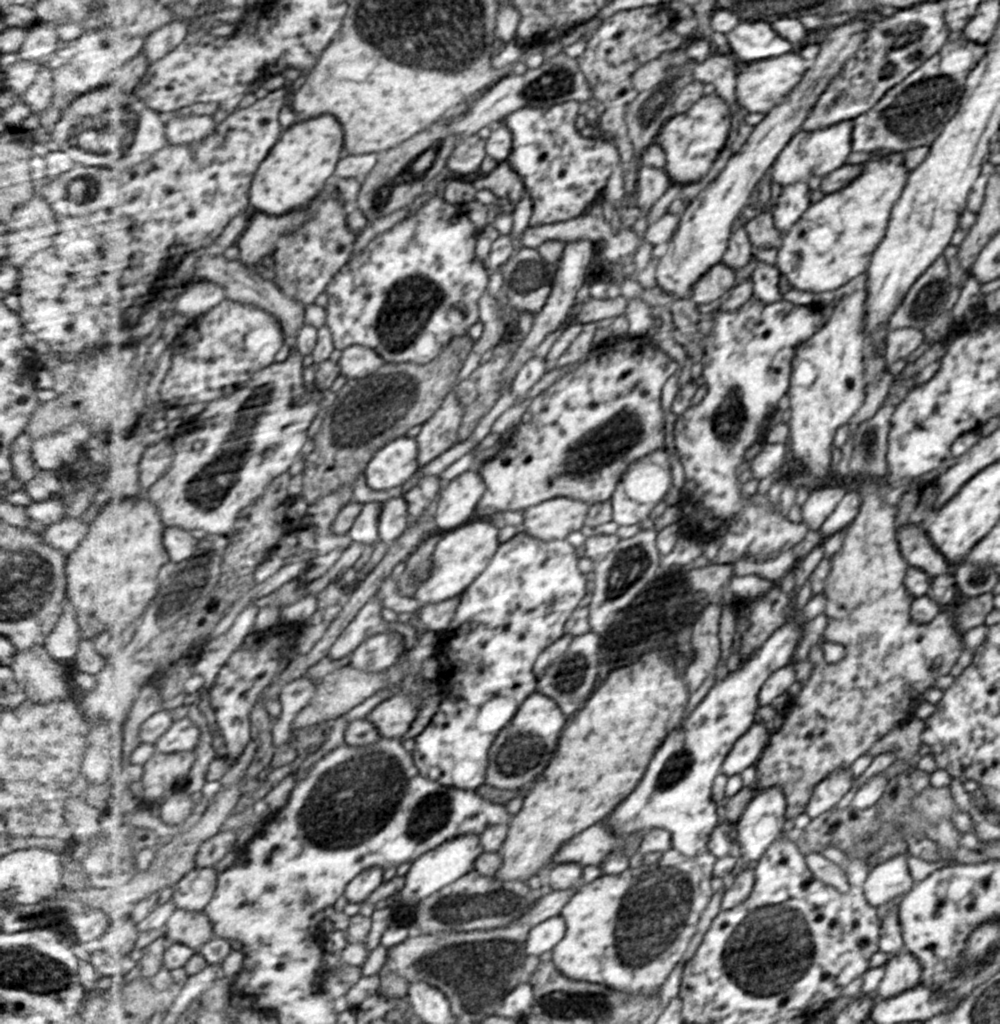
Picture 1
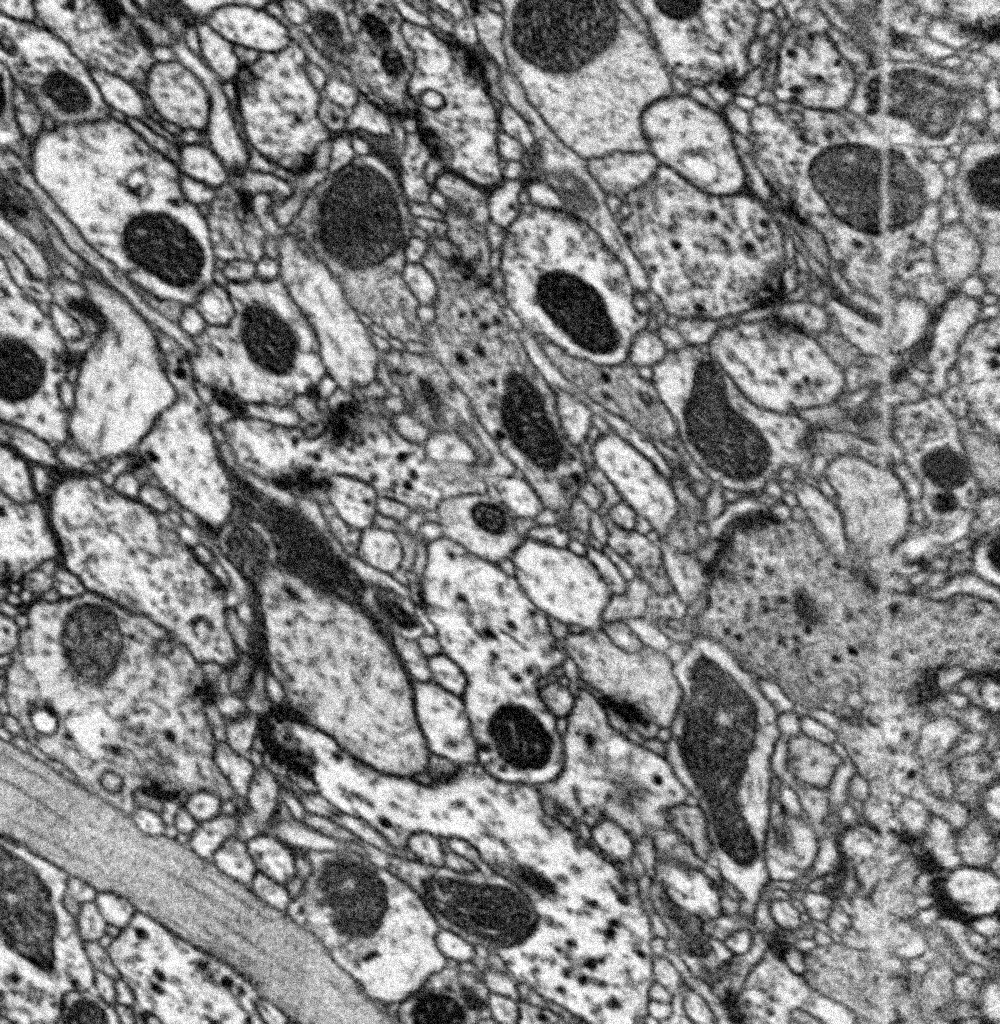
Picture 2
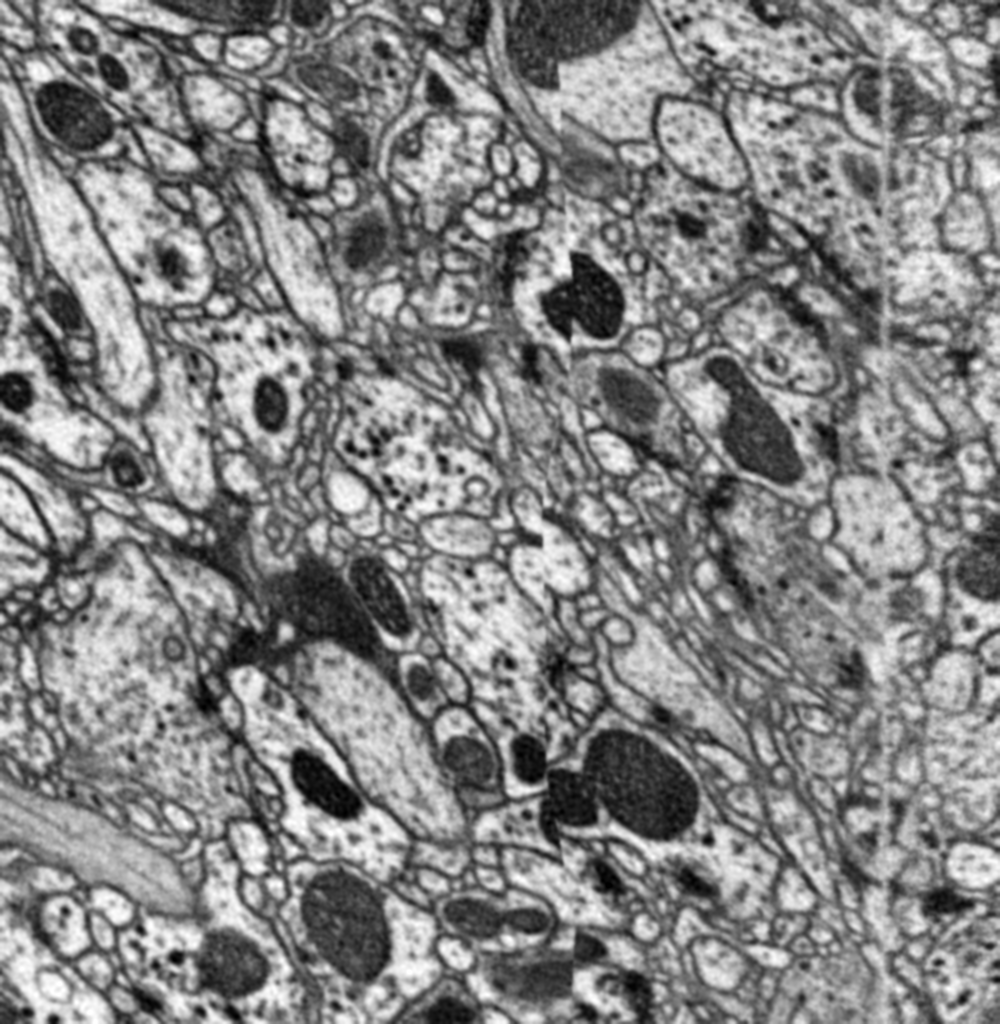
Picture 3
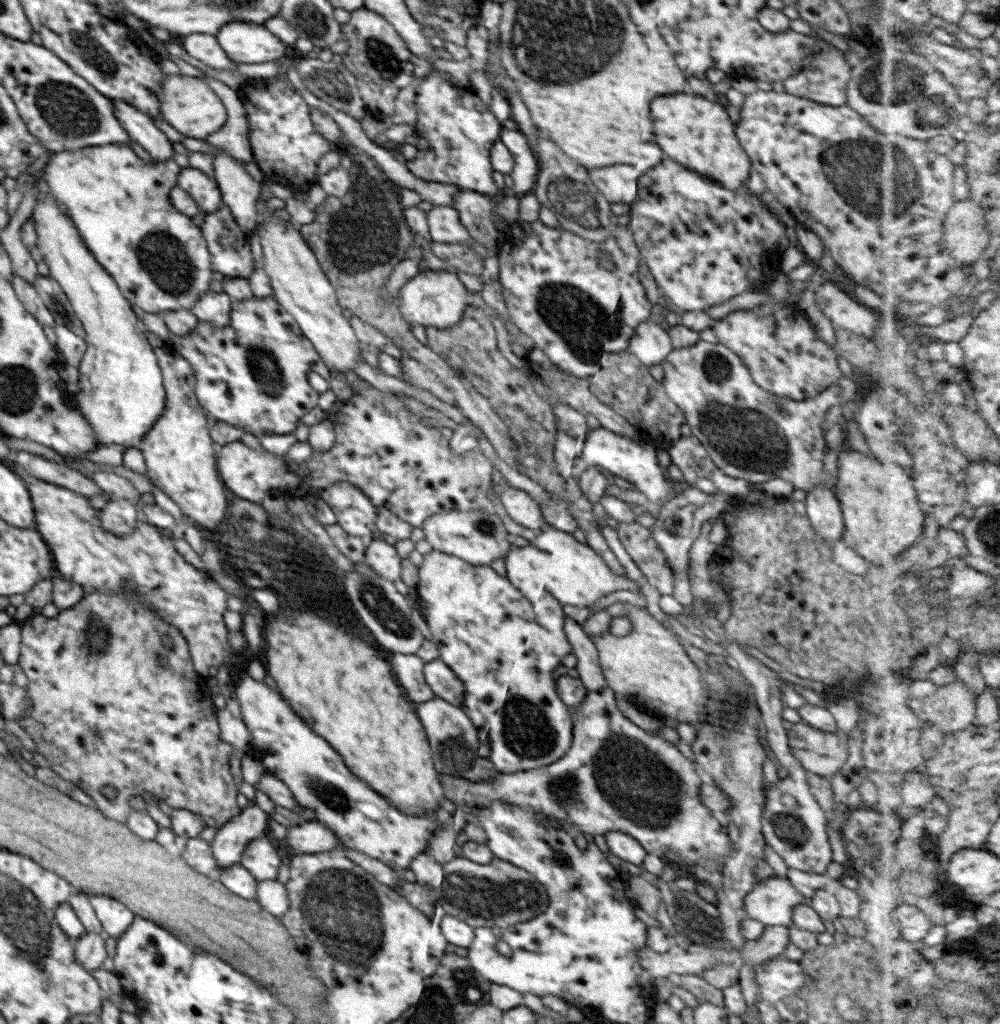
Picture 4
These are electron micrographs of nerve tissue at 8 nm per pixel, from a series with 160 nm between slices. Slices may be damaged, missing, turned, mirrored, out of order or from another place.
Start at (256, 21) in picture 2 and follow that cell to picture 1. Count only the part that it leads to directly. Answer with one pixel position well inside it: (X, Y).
(756, 42)

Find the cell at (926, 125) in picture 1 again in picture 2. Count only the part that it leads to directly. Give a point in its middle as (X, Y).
(62, 86)

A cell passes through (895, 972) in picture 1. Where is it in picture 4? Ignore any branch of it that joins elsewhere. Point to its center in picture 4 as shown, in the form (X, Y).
(91, 948)

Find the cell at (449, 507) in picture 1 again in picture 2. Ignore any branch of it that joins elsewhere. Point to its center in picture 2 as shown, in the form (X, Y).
(516, 494)

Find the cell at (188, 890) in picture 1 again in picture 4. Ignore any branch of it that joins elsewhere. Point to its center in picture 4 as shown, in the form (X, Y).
(773, 902)

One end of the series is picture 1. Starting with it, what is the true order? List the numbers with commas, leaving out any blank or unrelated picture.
1, 3, 4, 2

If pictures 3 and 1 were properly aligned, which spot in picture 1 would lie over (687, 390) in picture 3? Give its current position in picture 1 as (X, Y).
(312, 404)

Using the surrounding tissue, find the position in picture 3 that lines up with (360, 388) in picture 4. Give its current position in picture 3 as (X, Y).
(363, 390)

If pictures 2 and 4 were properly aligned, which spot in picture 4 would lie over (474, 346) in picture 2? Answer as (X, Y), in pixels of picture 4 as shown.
(471, 358)

